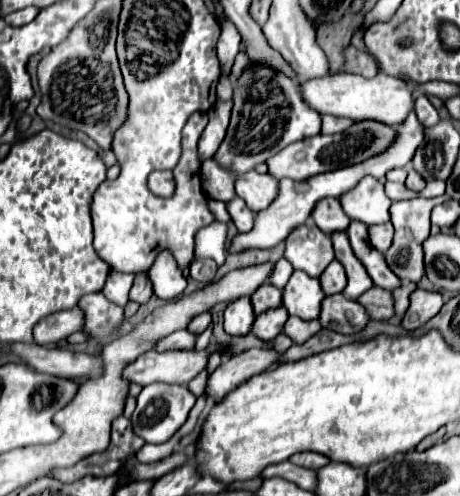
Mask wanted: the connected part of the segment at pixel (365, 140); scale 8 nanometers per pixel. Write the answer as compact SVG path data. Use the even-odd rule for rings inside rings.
M358 121L344 133L338 133L338 135L322 135L320 133L316 137L308 137L304 141L288 145L286 149L282 149L280 153L276 153L274 157L270 157L266 161L268 173L276 179L290 177L292 181L306 181L308 177L314 177L318 173L326 173L326 171L334 171L338 167L366 161L368 157L382 153L394 141L394 137L396 137L396 131L384 123Z

